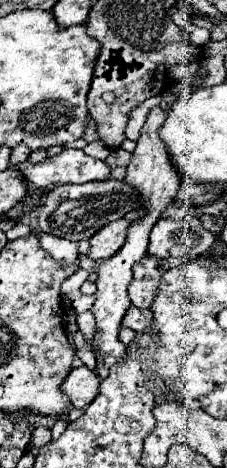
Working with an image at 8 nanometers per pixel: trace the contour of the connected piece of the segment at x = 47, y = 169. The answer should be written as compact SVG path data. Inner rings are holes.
M65 148L53 160L45 160L41 164L21 162L17 164L17 168L23 172L23 176L27 176L29 182L39 186L41 190L49 190L57 184L85 184L111 178L111 170L105 162L73 148Z

